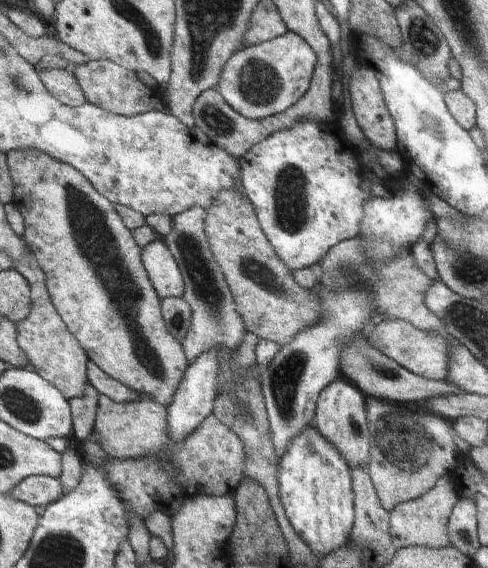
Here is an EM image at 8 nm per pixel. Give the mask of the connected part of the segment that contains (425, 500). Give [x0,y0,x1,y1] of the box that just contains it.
[390,476,458,549]

